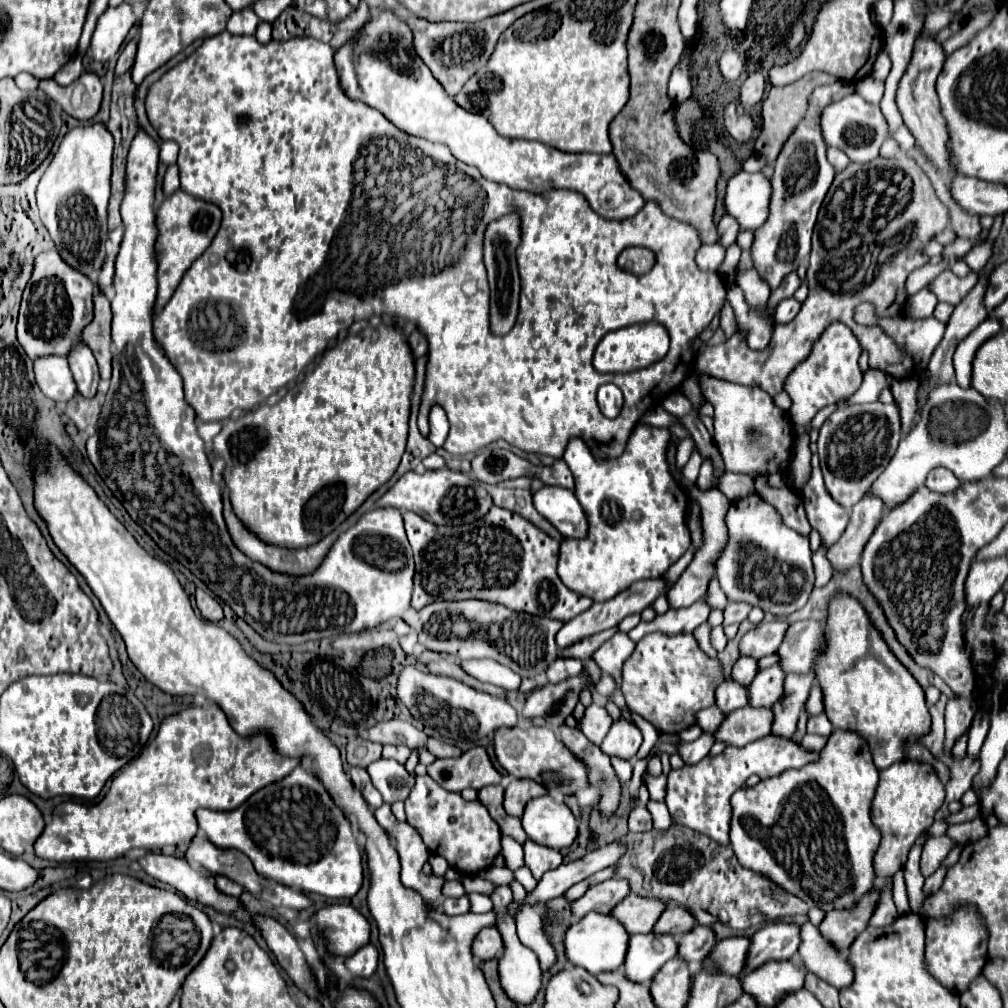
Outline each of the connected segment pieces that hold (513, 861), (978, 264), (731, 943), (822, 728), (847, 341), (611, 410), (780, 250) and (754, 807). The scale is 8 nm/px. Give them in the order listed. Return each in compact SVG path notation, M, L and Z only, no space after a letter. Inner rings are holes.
M502 836L502 856L504 856L504 866L512 872L524 866L522 846L516 840L510 840L508 836Z
M996 216L996 220L994 220L994 226L992 226L992 230L990 230L990 234L988 234L988 242L982 242L982 244L978 244L978 246L974 246L970 252L968 252L968 256L964 256L964 262L968 264L968 268L974 272L974 274L978 274L984 266L986 266L986 262L990 260L990 256L992 256L992 234L996 234L998 236L998 216Z
M732 936L728 940L722 940L716 944L714 952L708 956L708 962L720 964L720 970L728 974L742 974L746 968L746 958L748 958L748 948L750 948L750 938L746 936Z
M820 714L820 716L810 716L808 720L808 734L820 734L820 736L828 736L832 732L832 724L828 720L828 716Z
M840 322L828 326L824 336L814 344L808 360L798 364L796 370L792 370L792 374L786 380L784 388L792 398L790 414L794 424L810 426L818 410L822 410L828 404L836 404L838 400L850 398L860 388L862 372L858 368L858 358L860 358L860 344L848 330L848 326Z
M612 384L602 385L597 392L598 406L609 419L616 418L623 406L624 399L615 399L615 387Z
M838 80L828 86L818 86L808 98L808 110L794 130L794 134L784 144L778 160L776 170L772 176L772 204L770 216L762 228L756 230L756 240L752 244L752 258L754 268L762 274L762 278L770 284L770 288L778 288L782 278L794 270L808 258L810 254L810 238L812 228L816 224L816 214L820 204L836 176L832 164L826 158L826 144L820 132L820 112L844 96L854 92L852 82Z
M834 730L828 744L820 752L820 760L798 770L786 770L776 778L758 782L754 788L734 792L730 846L744 868L756 870L802 898L804 902L830 912L832 908L848 908L860 900L874 884L872 858L880 844L880 832L870 820L872 796L876 794L878 770L872 762L868 744L856 732Z

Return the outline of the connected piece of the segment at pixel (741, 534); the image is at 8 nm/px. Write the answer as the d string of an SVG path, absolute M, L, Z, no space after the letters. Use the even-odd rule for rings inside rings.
M750 494L746 498L732 502L728 516L726 516L726 528L728 528L728 542L718 558L718 580L720 580L724 594L728 596L728 602L746 600L752 606L760 606L762 610L774 616L790 616L792 612L800 610L808 602L810 592L814 588L814 568L812 568L812 554L810 554L808 538L790 530L782 522L782 516L776 512L776 508L764 502L758 494ZM744 540L754 542L768 556L774 556L776 560L780 558L780 578L774 578L774 586L768 594L756 594L754 590L742 590L740 586L738 572L742 566L742 558L746 554L746 550L742 548Z

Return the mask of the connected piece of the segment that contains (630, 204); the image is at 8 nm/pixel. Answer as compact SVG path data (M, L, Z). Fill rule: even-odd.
M384 8L372 14L354 40L334 52L334 64L340 86L350 100L362 100L370 108L380 110L396 128L410 136L448 146L458 160L476 166L480 174L492 182L528 192L544 192L548 188L574 190L584 194L592 210L608 220L630 218L644 206L644 198L628 184L626 176L622 176L614 154L568 154L544 146L542 142L510 140L500 136L484 116L460 108L448 92L444 92L428 66L422 64L420 56L416 56L412 48L412 30L392 10ZM606 184L624 188L624 200L614 208L600 202L600 192Z

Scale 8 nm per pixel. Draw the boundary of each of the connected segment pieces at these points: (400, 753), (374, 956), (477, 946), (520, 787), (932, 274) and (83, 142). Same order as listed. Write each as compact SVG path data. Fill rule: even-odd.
M384 746L384 752L382 752L382 758L392 758L400 764L406 764L408 756L410 756L410 748L406 746Z
M372 944L360 948L352 958L346 960L346 968L356 976L370 978L378 968L378 950Z
M496 926L482 928L482 932L478 932L472 942L472 956L480 960L492 960L498 958L500 952L502 952L502 936L496 930Z
M510 780L506 794L504 794L504 808L508 814L512 816L522 816L524 806L530 798L548 794L548 790L540 784L536 784L534 780Z
M953 259L951 262L943 261L936 265L928 263L914 270L906 281L906 292L908 294L908 298L920 291L929 282L934 280L940 273L950 269L950 265L956 261L957 259Z
M104 124L70 130L54 154L50 168L44 172L36 192L40 218L62 260L84 272L84 276L88 276L92 282L98 278L106 260L106 208L110 196L112 148L114 138Z

